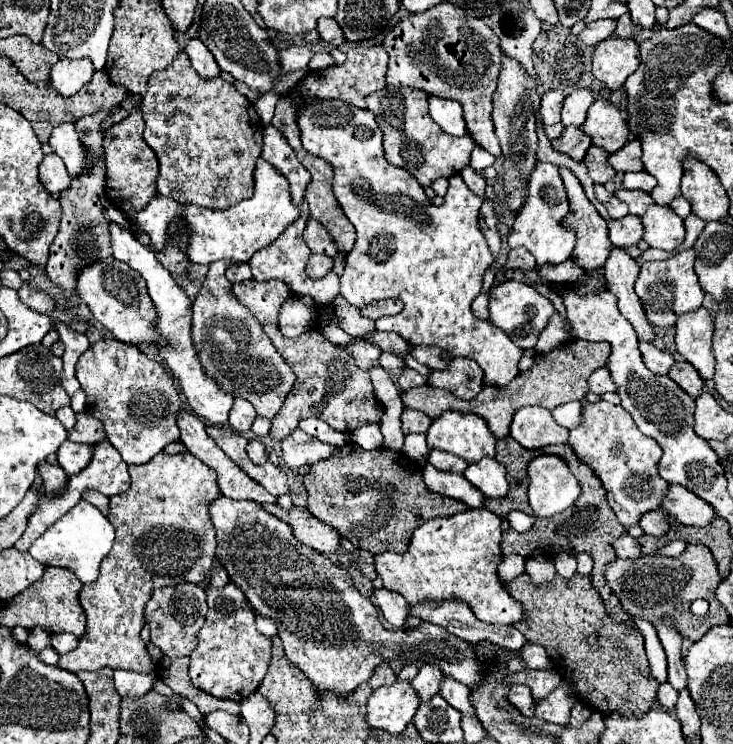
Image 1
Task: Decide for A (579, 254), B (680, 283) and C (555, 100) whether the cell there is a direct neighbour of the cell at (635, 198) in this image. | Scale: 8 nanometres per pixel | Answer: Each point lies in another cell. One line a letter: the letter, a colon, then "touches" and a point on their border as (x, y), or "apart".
A: apart
B: apart
C: apart

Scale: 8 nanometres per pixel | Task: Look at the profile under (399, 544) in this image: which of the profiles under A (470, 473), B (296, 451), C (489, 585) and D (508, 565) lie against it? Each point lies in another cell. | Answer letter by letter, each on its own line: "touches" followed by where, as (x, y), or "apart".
A: apart
B: touches (325, 458)
C: touches (417, 527)
D: apart

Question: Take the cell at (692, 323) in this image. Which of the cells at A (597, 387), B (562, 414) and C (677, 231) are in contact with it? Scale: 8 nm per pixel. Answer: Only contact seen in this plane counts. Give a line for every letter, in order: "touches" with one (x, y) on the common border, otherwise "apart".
A: apart
B: apart
C: apart

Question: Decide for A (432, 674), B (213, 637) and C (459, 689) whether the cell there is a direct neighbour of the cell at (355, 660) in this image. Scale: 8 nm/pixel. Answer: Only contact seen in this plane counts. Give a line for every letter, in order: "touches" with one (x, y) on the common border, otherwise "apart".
A: touches (434, 664)
B: touches (245, 596)
C: touches (458, 681)

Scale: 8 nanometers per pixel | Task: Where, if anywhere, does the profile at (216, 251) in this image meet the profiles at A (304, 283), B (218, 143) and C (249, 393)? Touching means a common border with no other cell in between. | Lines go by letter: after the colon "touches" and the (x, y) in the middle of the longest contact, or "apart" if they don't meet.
A: touches (275, 240)
B: touches (212, 207)
C: touches (226, 257)

